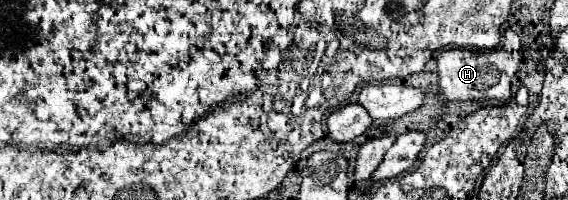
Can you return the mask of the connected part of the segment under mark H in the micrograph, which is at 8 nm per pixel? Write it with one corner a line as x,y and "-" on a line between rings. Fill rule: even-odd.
507,29
503,33
503,41
493,51
475,51
475,49
449,49
441,51
437,57
439,67
439,83
441,91
447,99
499,99
507,101
511,97
511,79
521,65
521,47
519,36
-
507,35
509,35
509,49
507,49
-
491,85
491,91
489,91

